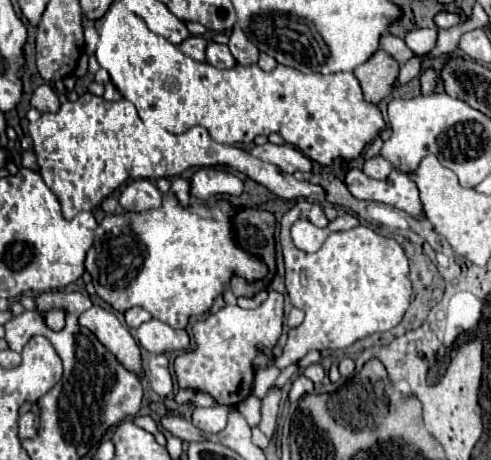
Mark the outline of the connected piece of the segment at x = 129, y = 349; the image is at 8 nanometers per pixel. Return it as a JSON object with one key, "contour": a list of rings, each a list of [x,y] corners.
{"contour":[[[92,306],[80,316],[80,324],[94,332],[96,338],[110,350],[110,354],[114,354],[114,358],[118,358],[118,362],[126,366],[126,370],[134,372],[140,378],[144,376],[140,346],[112,312],[100,306]]]}

